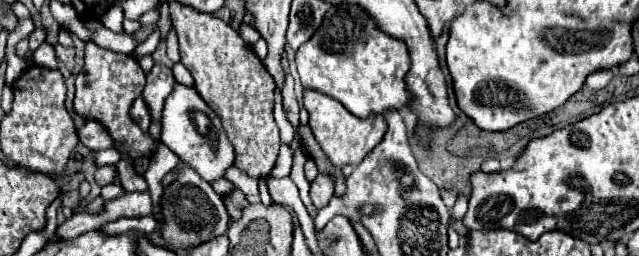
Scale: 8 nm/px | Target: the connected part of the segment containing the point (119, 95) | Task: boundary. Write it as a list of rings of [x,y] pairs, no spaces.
[[[93,41],[85,43],[85,67],[75,79],[75,111],[85,115],[87,119],[101,121],[111,137],[115,139],[117,149],[121,155],[129,155],[131,159],[137,159],[141,155],[151,155],[155,151],[153,139],[143,133],[129,117],[129,107],[135,97],[141,95],[145,85],[145,73],[139,67],[137,59],[131,55],[121,55],[109,49],[99,47]]]

